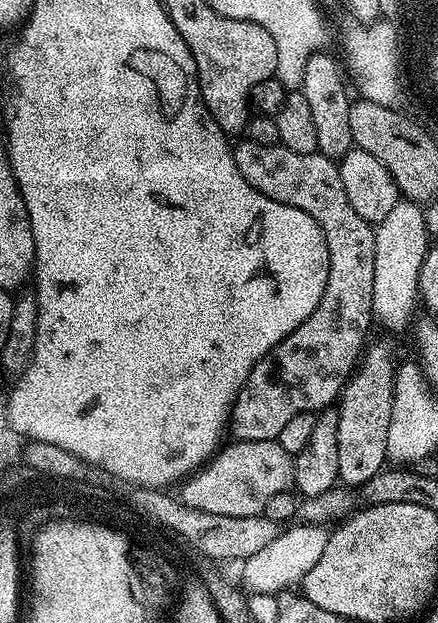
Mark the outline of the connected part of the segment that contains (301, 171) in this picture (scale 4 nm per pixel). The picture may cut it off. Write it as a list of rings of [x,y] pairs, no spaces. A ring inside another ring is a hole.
[[[247,141],[233,146],[234,161],[238,165],[238,173],[258,189],[258,193],[266,193],[274,201],[282,201],[282,205],[294,205],[294,209],[302,209],[302,213],[310,213],[314,221],[324,231],[328,246],[328,288],[322,293],[322,301],[314,313],[290,337],[286,337],[272,353],[266,356],[250,373],[246,385],[238,393],[228,417],[230,435],[236,441],[279,440],[284,428],[298,413],[307,411],[319,413],[331,408],[340,398],[345,382],[352,377],[361,358],[362,352],[369,342],[368,322],[372,323],[372,302],[374,301],[374,237],[373,224],[358,217],[354,205],[350,205],[350,197],[346,197],[346,189],[342,185],[340,168],[337,160],[328,159],[319,153],[294,153],[285,147],[267,147]]]

